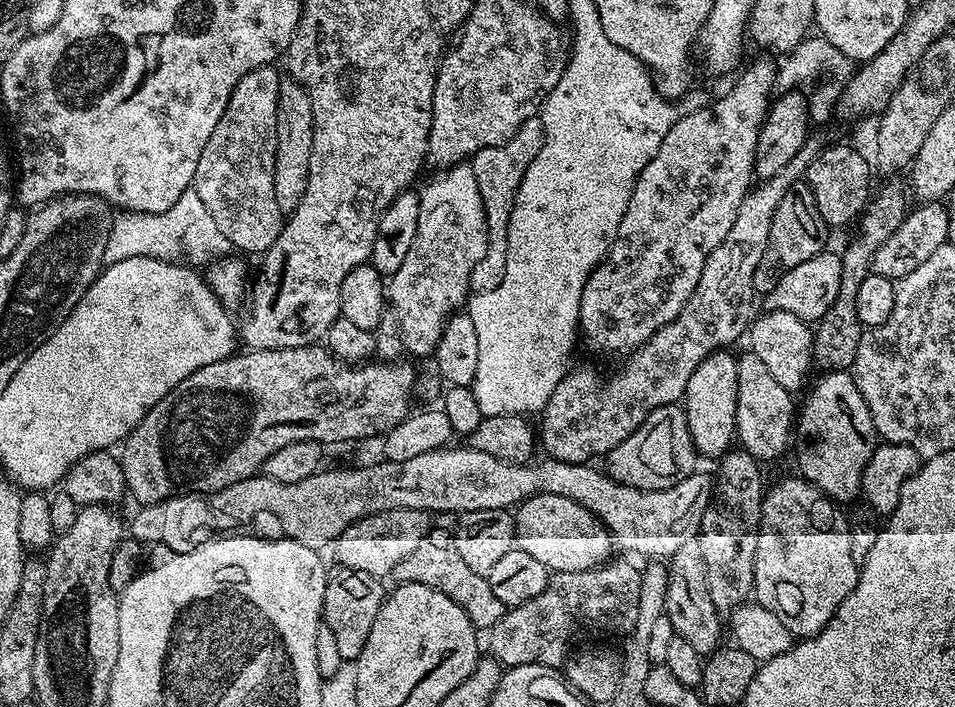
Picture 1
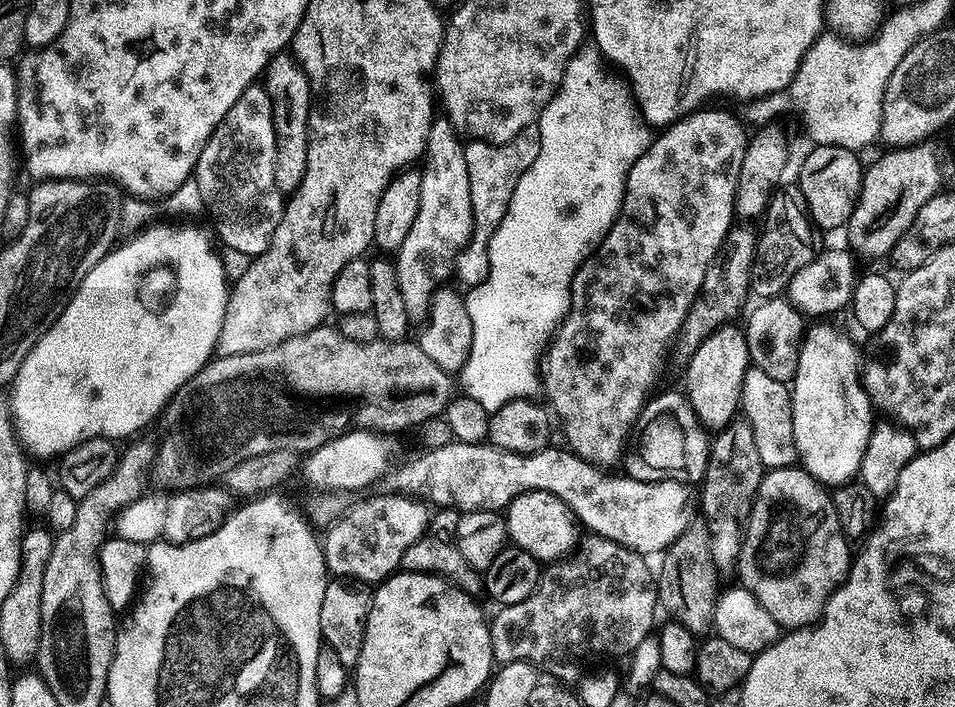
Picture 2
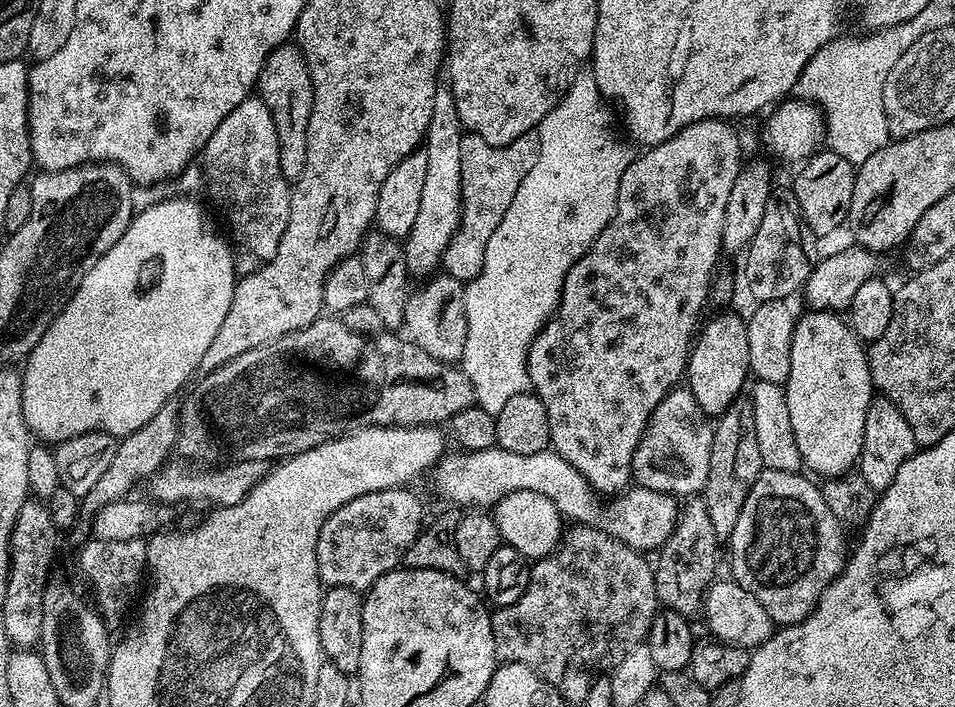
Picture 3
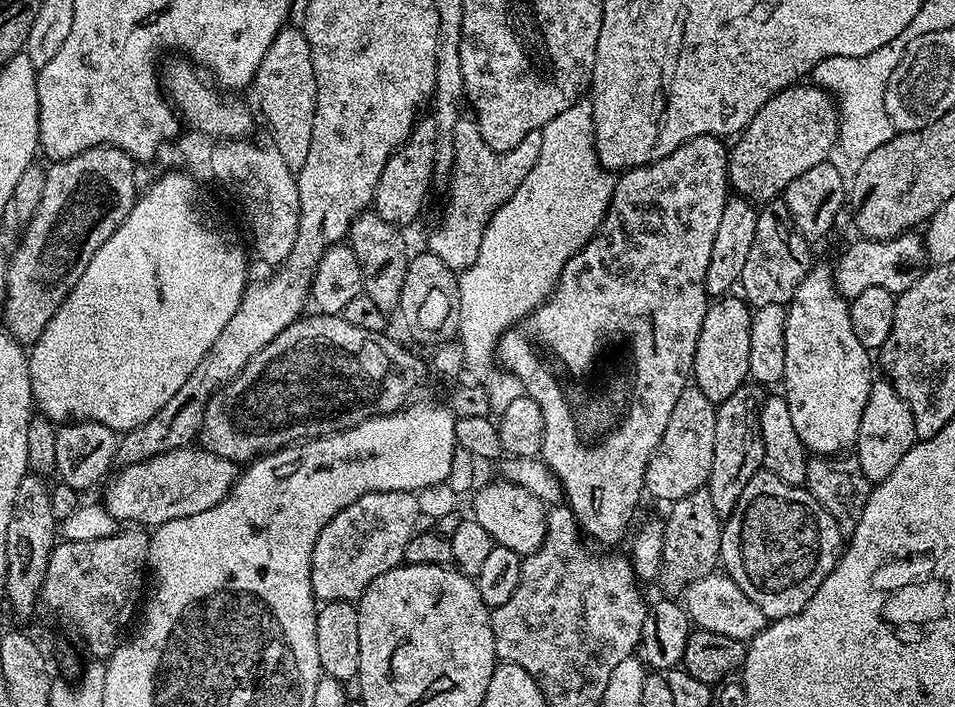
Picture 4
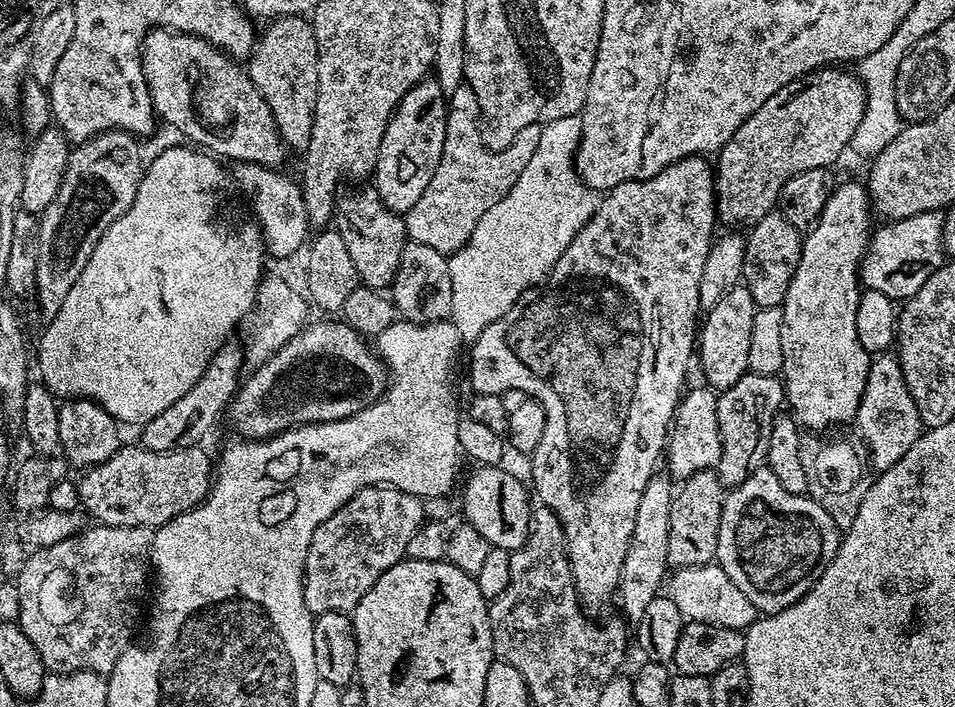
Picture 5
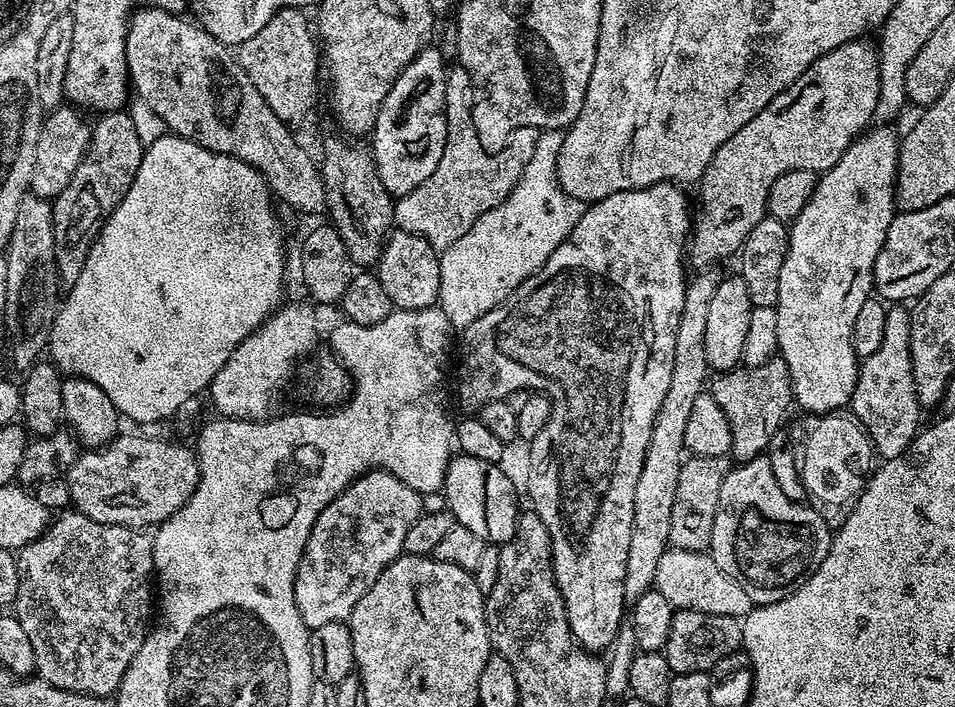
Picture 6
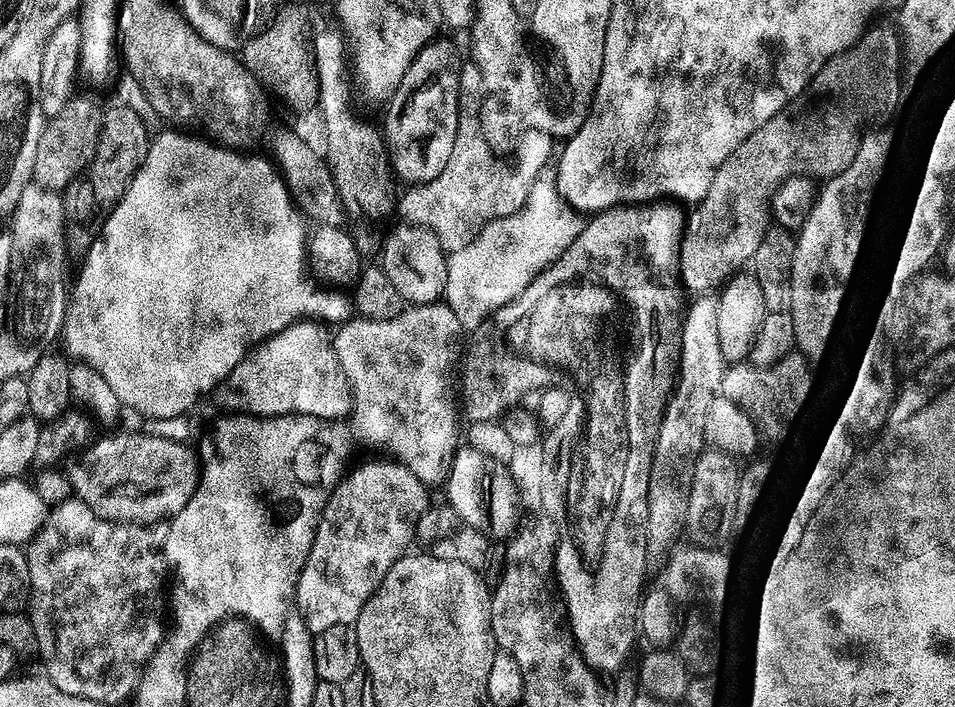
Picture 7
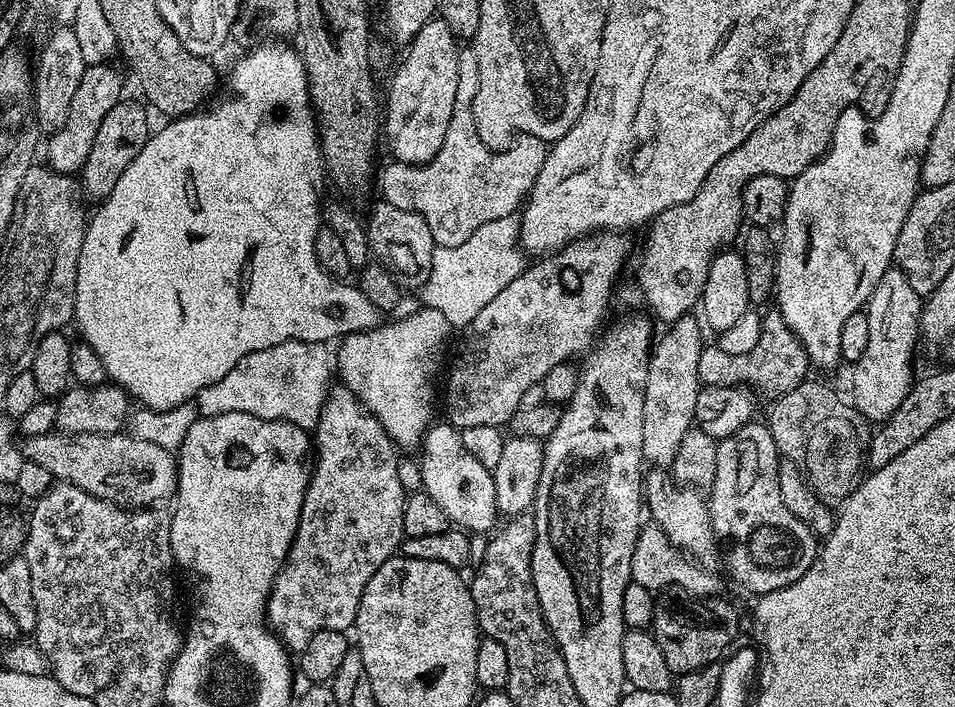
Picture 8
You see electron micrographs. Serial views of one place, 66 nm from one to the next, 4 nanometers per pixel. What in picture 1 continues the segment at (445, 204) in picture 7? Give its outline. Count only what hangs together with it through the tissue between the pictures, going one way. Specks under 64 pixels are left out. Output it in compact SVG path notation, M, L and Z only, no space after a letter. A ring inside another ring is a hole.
M535 115L526 122L522 122L520 129L509 140L502 142L502 146L484 148L471 157L470 163L474 170L474 178L478 182L478 194L482 194L482 206L488 227L486 254L482 262L474 266L470 274L468 286L473 293L494 290L494 286L502 282L506 270L508 227L510 226L510 214L514 210L514 198L518 194L518 186L522 186L522 178L526 170L530 170L530 162L538 158L538 150L542 150L543 141L544 127L539 115Z

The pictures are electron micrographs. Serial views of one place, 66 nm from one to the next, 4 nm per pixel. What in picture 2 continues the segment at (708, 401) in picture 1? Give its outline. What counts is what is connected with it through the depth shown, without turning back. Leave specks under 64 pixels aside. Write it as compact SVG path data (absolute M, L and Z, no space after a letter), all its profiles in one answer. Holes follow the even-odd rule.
M729 322L716 328L686 360L688 369L684 372L682 388L694 414L708 430L724 429L726 425L737 419L740 412L742 378L746 378L750 361L743 327L735 328L736 326L735 323Z

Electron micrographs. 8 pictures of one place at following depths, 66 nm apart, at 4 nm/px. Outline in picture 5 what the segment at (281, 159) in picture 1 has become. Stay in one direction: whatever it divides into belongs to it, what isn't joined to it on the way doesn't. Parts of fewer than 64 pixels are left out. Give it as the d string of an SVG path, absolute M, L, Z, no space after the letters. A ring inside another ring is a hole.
M287 15L271 21L264 33L257 39L255 47L246 62L246 71L253 84L263 96L268 108L272 110L274 122L277 123L278 134L285 149L292 148L297 154L303 153L310 142L310 134L314 126L314 110L317 106L318 64L317 39L309 19L301 15Z

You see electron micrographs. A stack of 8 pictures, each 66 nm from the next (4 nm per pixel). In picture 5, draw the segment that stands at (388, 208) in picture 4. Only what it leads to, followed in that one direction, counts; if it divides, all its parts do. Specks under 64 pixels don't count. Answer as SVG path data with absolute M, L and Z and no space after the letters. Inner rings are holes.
M434 78L420 80L404 95L402 102L398 102L386 126L386 134L382 134L374 173L376 193L390 211L408 212L410 206L422 198L426 186L430 186L430 178L434 178L434 170L438 170L442 146L446 142L447 117L447 99Z

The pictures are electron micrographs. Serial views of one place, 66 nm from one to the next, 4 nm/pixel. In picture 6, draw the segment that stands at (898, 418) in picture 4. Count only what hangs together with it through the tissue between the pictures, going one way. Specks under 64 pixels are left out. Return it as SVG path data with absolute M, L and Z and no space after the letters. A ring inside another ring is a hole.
M892 306L887 309L881 346L874 354L863 357L852 391L850 408L862 423L875 451L884 458L901 456L916 439L921 427L922 405L916 397L916 383L912 373L911 329L907 307Z

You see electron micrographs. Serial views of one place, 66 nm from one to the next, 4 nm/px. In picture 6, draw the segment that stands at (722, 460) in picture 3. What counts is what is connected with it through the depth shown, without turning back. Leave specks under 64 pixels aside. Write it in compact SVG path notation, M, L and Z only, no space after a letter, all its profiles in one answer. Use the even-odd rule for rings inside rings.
M773 358L767 364L760 364L756 368L737 366L725 371L721 376L724 377L710 388L710 395L718 402L730 422L730 456L731 459L736 459L737 465L741 465L761 455L767 449L772 433L781 427L780 416L786 415L788 407L793 407L794 404L794 377L780 358Z

